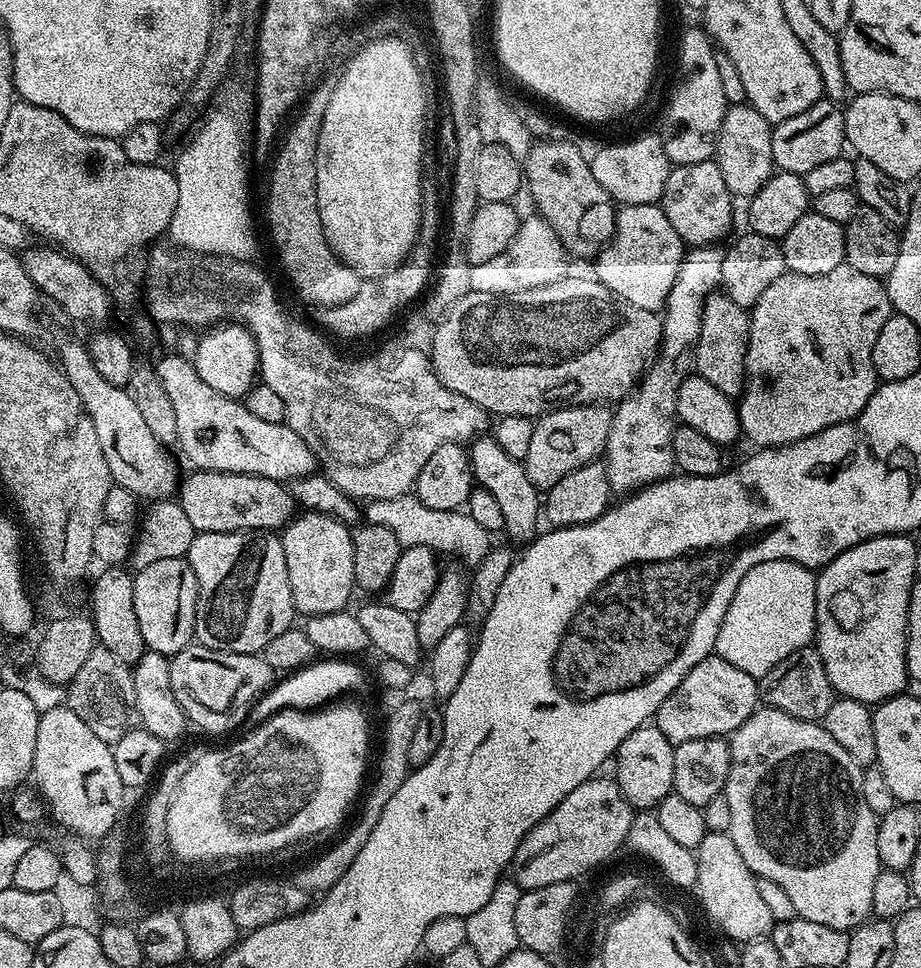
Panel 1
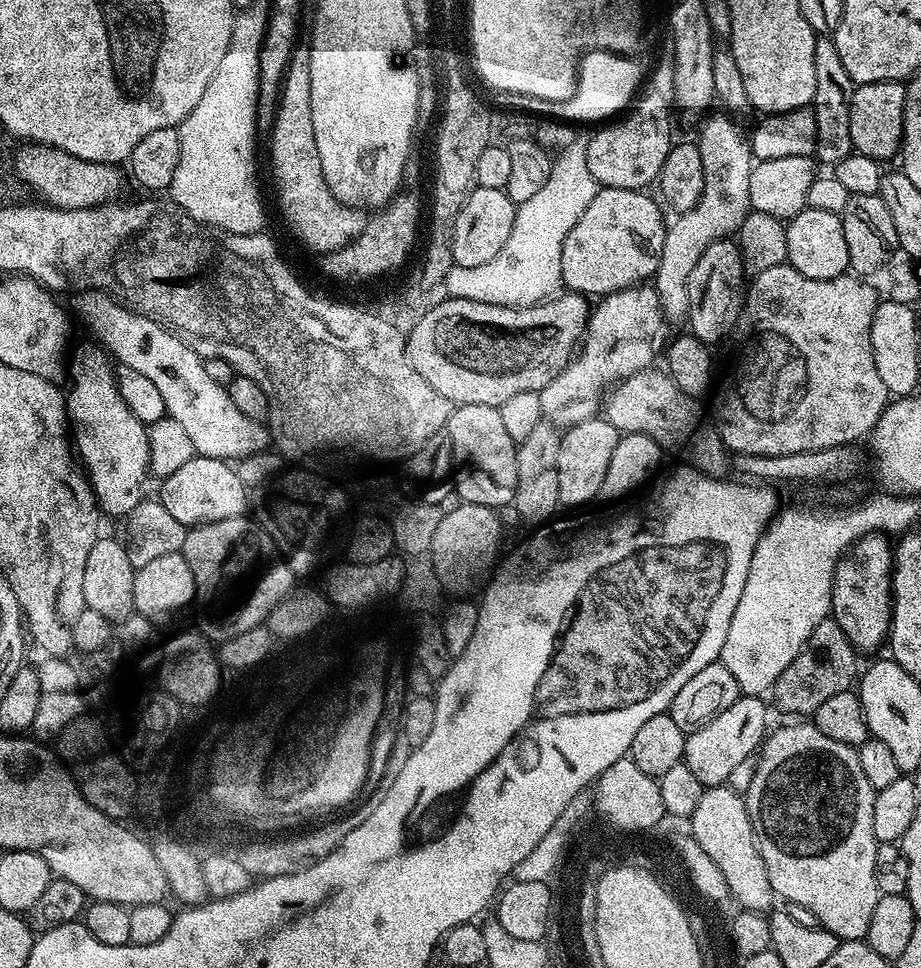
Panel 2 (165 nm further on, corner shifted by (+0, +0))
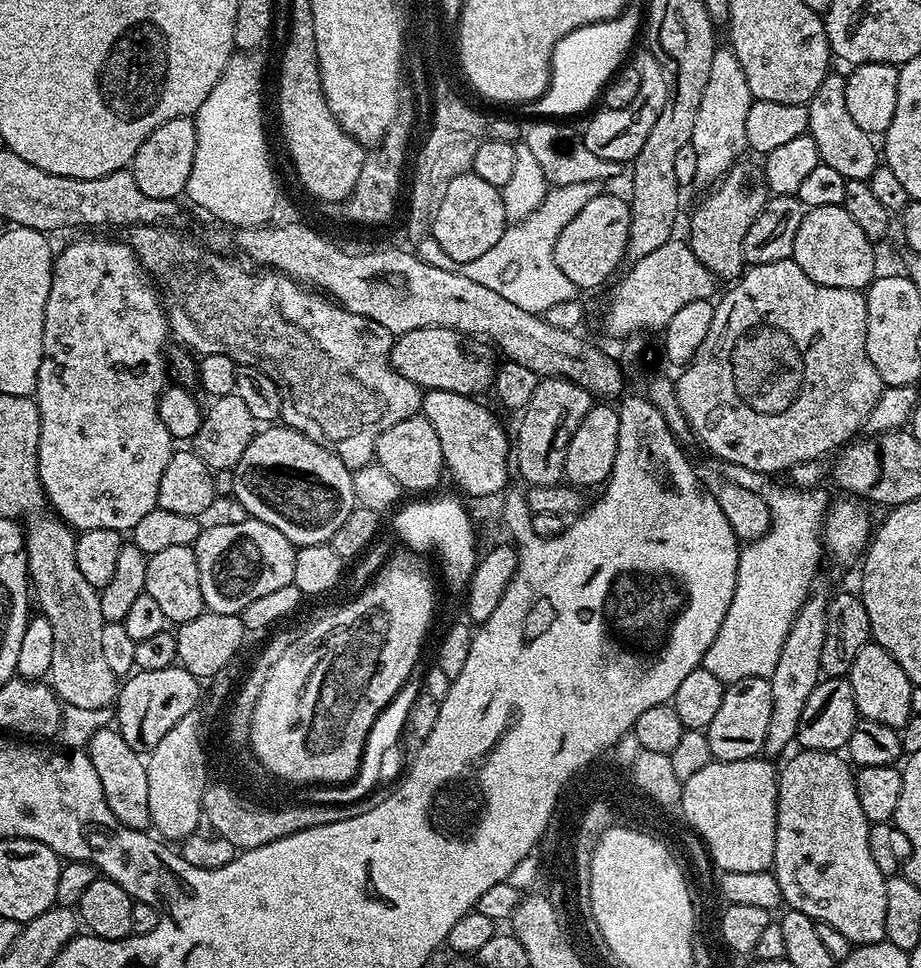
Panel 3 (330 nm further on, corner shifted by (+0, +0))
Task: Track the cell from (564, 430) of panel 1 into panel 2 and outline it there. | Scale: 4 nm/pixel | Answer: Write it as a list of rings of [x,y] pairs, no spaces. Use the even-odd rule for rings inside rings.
[[[651,283],[612,292],[597,304],[600,305],[597,308],[595,305],[588,314],[583,347],[569,360],[562,374],[558,374],[554,382],[539,392],[545,417],[560,430],[593,419],[601,411],[606,390],[625,376],[653,367],[652,359],[659,350],[661,353],[666,344],[664,308],[660,304],[660,295]]]

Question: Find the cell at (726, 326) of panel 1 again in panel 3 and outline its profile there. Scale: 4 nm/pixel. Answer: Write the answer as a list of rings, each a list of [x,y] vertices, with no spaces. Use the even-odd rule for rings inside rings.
[[[737,162],[723,178],[707,189],[700,205],[692,212],[692,221],[688,224],[686,243],[694,250],[694,258],[702,262],[721,281],[735,282],[740,279],[746,268],[742,242],[746,242],[746,230],[750,230],[754,218],[762,210],[769,198],[764,173],[752,164]]]

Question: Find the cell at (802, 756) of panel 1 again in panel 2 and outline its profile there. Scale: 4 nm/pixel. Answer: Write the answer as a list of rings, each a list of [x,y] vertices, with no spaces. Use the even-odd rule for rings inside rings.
[[[792,723],[796,724],[784,724],[781,728],[773,727],[765,735],[754,760],[750,790],[743,793],[744,805],[750,814],[750,822],[756,835],[756,845],[762,854],[762,862],[766,866],[766,874],[770,878],[773,893],[779,899],[781,896],[781,901],[798,902],[798,906],[811,910],[814,918],[818,918],[820,927],[833,932],[837,941],[864,940],[870,930],[870,918],[874,914],[874,906],[881,898],[878,886],[874,882],[874,854],[877,845],[874,838],[874,798],[877,791],[870,786],[870,782],[866,782],[866,774],[862,774],[862,762],[858,762],[856,749],[842,742],[834,742],[834,738],[826,738],[826,734],[822,734],[822,730],[818,730],[815,723]]]

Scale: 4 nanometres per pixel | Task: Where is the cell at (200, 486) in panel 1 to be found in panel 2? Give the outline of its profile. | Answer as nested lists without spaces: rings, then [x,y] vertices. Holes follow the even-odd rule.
[[[192,456],[174,474],[163,477],[158,493],[162,506],[173,518],[178,518],[186,526],[213,524],[229,520],[235,516],[244,516],[244,507],[248,504],[249,489],[240,479],[237,469],[227,460],[209,456]]]

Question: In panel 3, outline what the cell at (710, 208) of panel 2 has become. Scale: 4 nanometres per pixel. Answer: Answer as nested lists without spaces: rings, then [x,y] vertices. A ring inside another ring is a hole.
[[[717,47],[714,63],[710,65],[710,79],[706,81],[706,91],[702,93],[702,103],[698,106],[698,118],[694,118],[691,146],[694,154],[698,154],[697,185],[715,184],[743,157],[740,155],[748,148],[746,114],[752,102],[750,86],[746,83],[742,62],[738,62],[736,53],[731,47]]]

